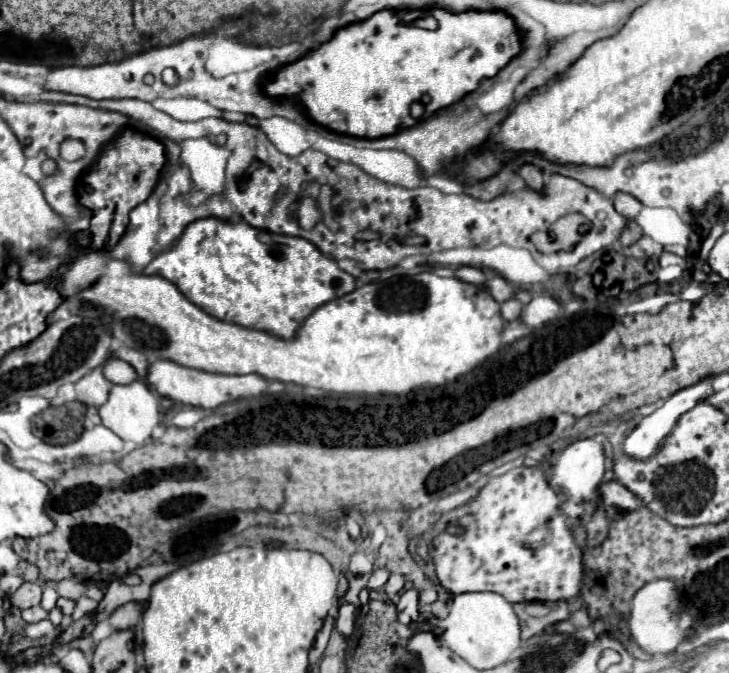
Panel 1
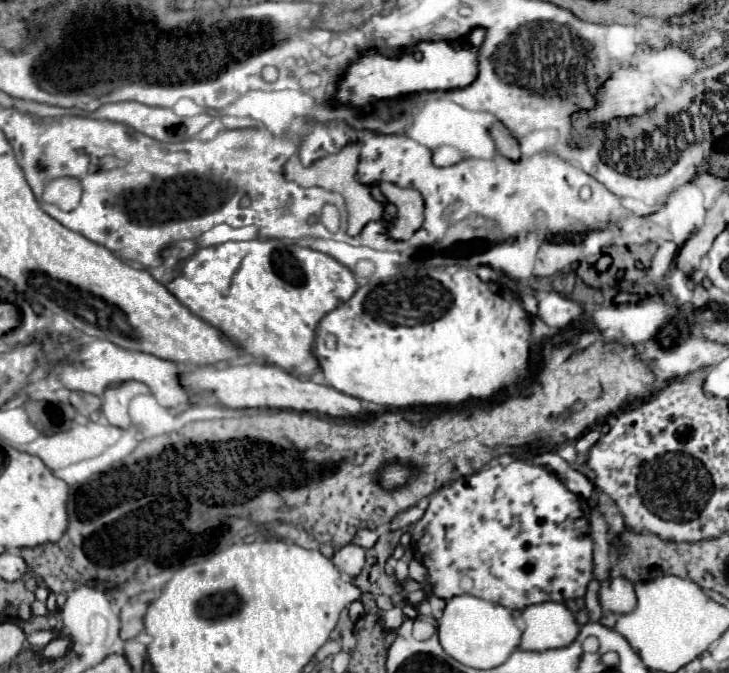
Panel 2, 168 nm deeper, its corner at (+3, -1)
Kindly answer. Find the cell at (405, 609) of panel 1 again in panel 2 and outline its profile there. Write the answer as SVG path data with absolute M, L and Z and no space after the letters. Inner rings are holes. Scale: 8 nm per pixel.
M393 607L387 613L383 613L383 629L385 629L385 633L395 631L397 627L401 627L403 619L405 619L405 615L401 613L401 607Z

